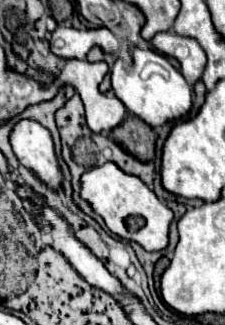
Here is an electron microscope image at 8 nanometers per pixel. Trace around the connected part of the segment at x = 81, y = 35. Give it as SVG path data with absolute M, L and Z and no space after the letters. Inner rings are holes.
M59 25L51 35L51 51L63 59L85 59L93 45L99 45L105 53L115 53L119 41L109 29L103 27L79 31Z

